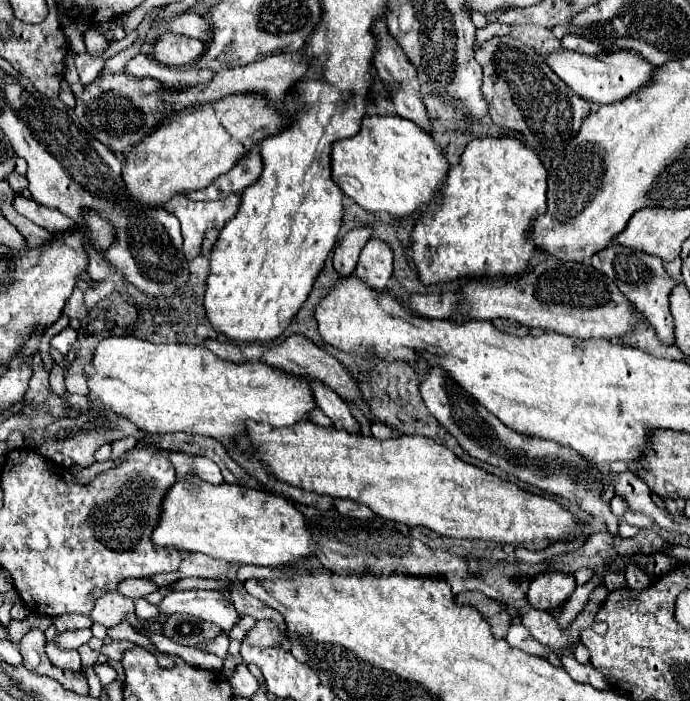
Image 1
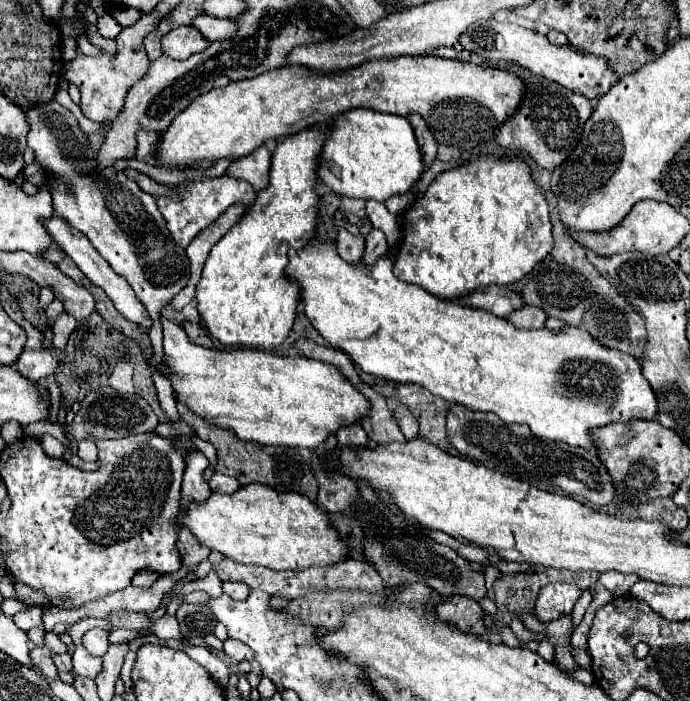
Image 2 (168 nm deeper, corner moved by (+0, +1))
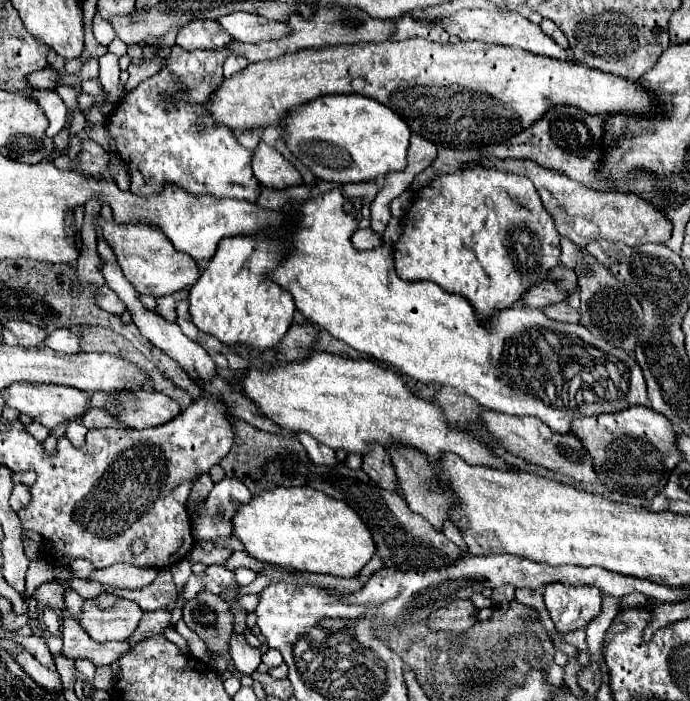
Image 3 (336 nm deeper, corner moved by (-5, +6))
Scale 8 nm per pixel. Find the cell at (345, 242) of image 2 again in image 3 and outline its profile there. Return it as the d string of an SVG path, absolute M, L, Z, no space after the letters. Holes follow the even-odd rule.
M370 228L364 230L356 230L352 236L352 244L356 250L372 250L376 246L382 244L382 236L378 236L376 232L372 232Z

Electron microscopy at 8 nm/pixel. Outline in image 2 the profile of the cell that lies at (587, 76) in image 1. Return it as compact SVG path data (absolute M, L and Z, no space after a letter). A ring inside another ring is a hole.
M495 19L489 21L477 21L473 23L473 27L469 27L461 37L459 43L463 45L463 49L467 49L473 55L483 57L485 61L507 61L513 65L519 65L527 71L531 71L533 75L541 75L549 81L555 81L575 93L585 95L587 99L597 99L601 95L605 95L611 85L619 79L609 67L607 67L607 59L605 57L597 57L585 51L575 49L573 45L553 45L547 41L545 35L531 31L531 29L523 29L515 23L499 23Z

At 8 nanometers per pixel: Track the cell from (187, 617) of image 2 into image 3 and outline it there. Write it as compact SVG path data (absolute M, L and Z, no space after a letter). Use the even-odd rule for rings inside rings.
M200 592L196 598L188 600L182 608L184 622L190 630L194 630L206 646L216 654L214 668L222 672L226 670L230 660L230 636L234 626L234 616L230 606L212 592Z

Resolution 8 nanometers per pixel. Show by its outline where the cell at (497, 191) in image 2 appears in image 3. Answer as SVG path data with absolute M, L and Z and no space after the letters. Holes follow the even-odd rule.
M474 166L474 168L462 168L454 174L442 174L438 178L434 178L434 182L426 188L420 190L418 198L412 202L410 214L406 214L406 222L404 222L404 232L400 236L400 240L396 242L394 246L394 260L396 260L396 272L400 278L404 280L430 280L430 282L436 282L442 290L446 292L452 292L452 294L460 294L464 296L466 300L470 300L470 304L474 306L478 318L486 318L490 316L494 310L502 310L502 308L510 308L514 302L520 300L520 296L530 288L534 286L536 282L542 282L546 278L546 272L554 266L560 264L560 234L556 232L554 228L554 220L552 216L542 208L542 202L540 202L540 196L534 188L534 184L524 178L524 176L516 176L516 174L510 174L510 172L500 172L500 170L494 170L494 168L484 168L484 166Z

